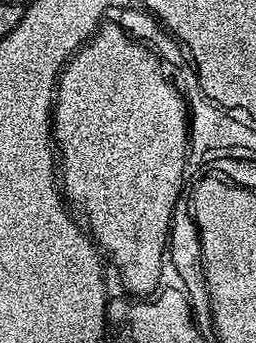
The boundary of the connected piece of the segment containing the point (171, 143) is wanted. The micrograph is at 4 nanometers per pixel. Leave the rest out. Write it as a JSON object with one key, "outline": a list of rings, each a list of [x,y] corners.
{"outline":[[[105,20],[98,26],[92,38],[72,54],[61,70],[57,79],[55,101],[53,104],[53,121],[51,123],[51,137],[55,143],[55,154],[59,159],[59,185],[68,198],[73,198],[85,214],[89,214],[89,222],[93,222],[93,229],[97,231],[97,238],[113,250],[117,262],[121,262],[121,270],[127,275],[129,286],[133,290],[149,290],[157,279],[158,262],[161,260],[162,242],[165,240],[165,230],[168,226],[169,211],[172,210],[173,198],[176,198],[180,185],[180,169],[182,147],[185,146],[185,115],[181,100],[169,86],[164,75],[162,59],[150,47],[145,46],[133,38],[116,21]]]}

